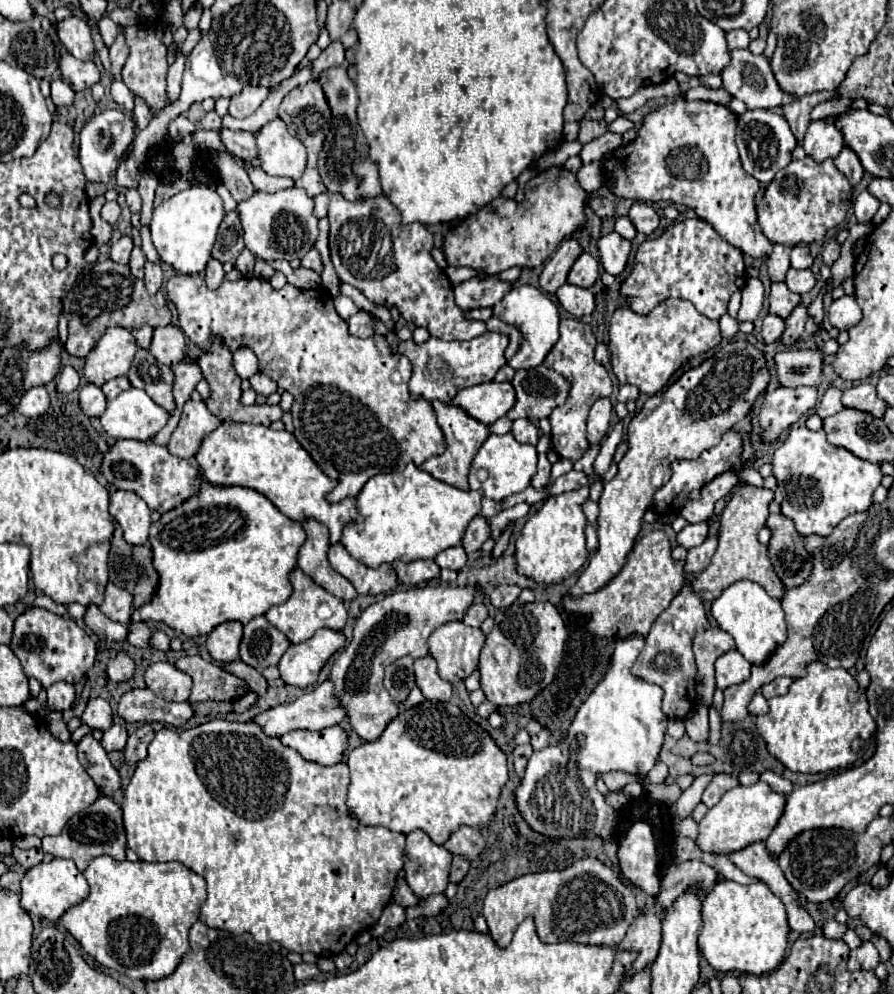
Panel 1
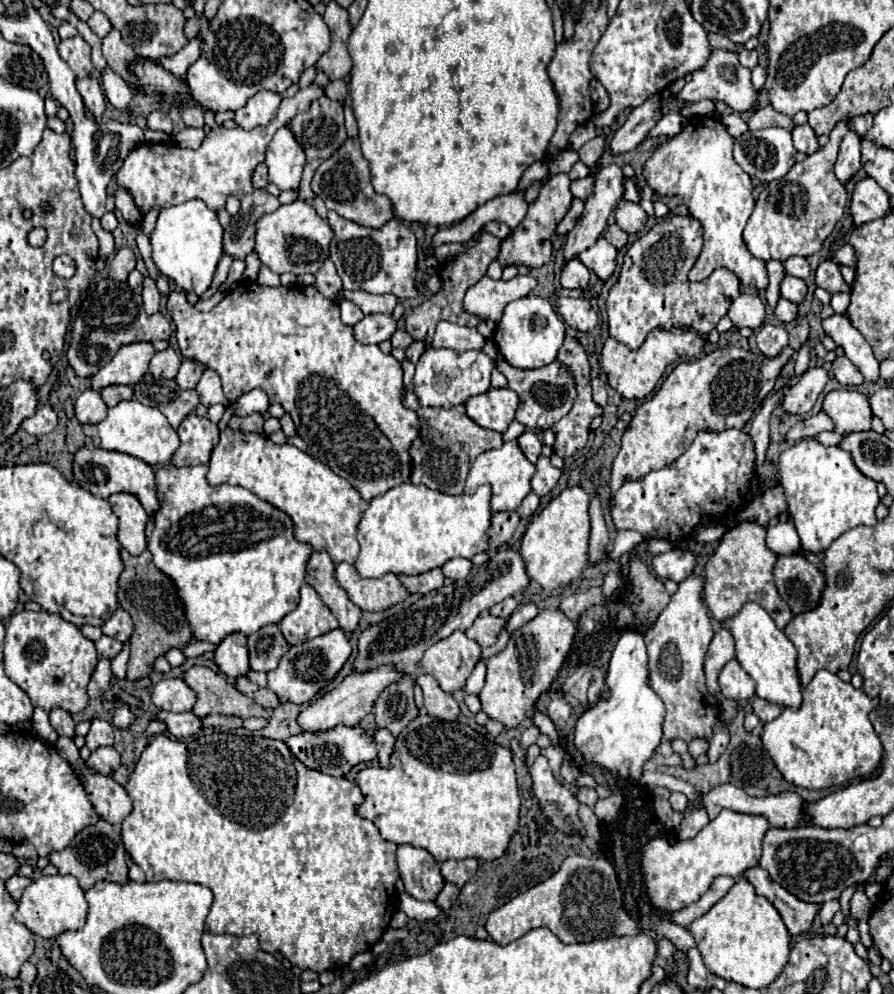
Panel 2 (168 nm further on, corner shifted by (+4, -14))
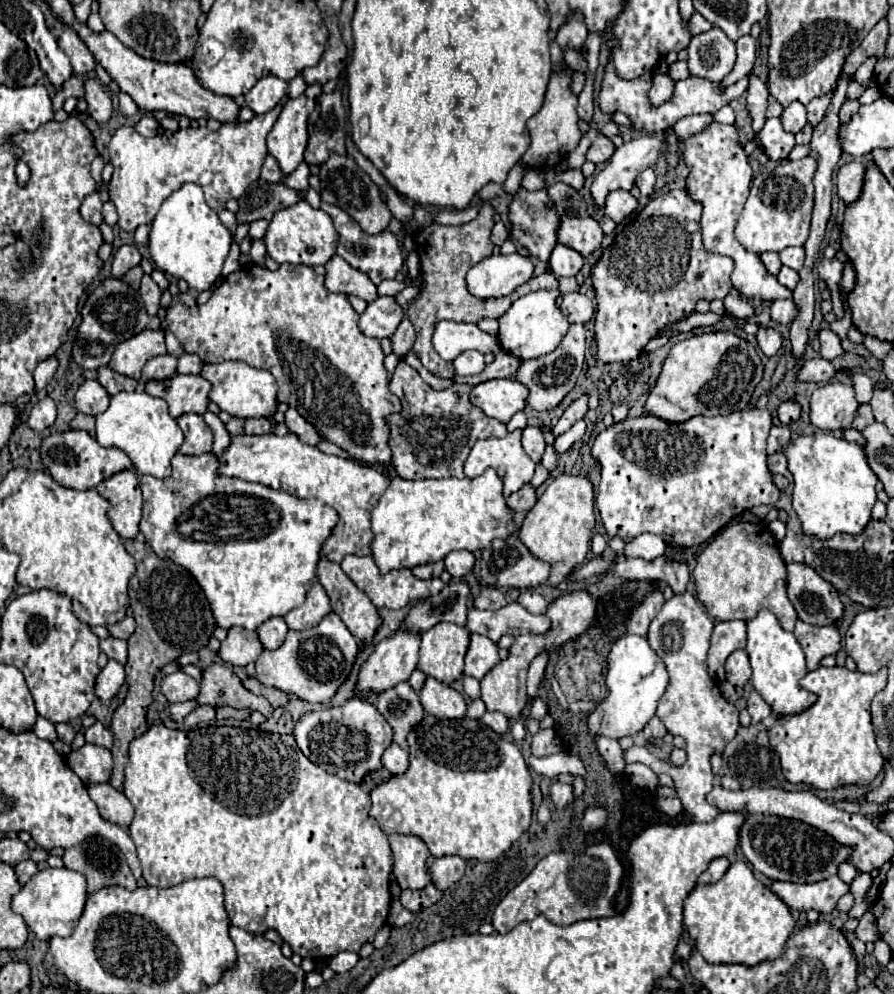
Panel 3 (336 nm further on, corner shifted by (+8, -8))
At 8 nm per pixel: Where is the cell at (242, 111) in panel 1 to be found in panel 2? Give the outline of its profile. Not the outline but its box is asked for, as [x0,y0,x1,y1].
[236,90,282,128]

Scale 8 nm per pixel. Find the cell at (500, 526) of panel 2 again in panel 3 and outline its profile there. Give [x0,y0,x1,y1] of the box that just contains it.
[506,484,536,512]

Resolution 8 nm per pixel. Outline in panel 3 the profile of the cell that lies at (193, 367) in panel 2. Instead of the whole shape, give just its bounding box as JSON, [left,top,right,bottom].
[178,352,204,374]

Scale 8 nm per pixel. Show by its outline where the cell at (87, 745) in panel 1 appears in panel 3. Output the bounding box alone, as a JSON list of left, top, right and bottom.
[88,782,134,828]

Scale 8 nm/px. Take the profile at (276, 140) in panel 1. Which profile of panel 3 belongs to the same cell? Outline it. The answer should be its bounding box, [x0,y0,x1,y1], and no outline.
[268,84,320,176]

